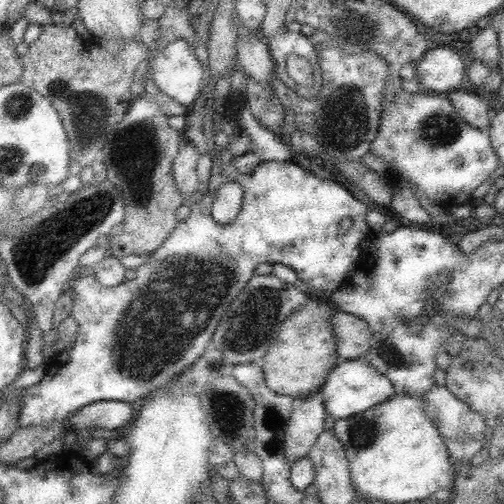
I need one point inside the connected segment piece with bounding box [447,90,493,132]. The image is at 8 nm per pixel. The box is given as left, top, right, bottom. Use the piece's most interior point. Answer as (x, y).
(472, 108)

